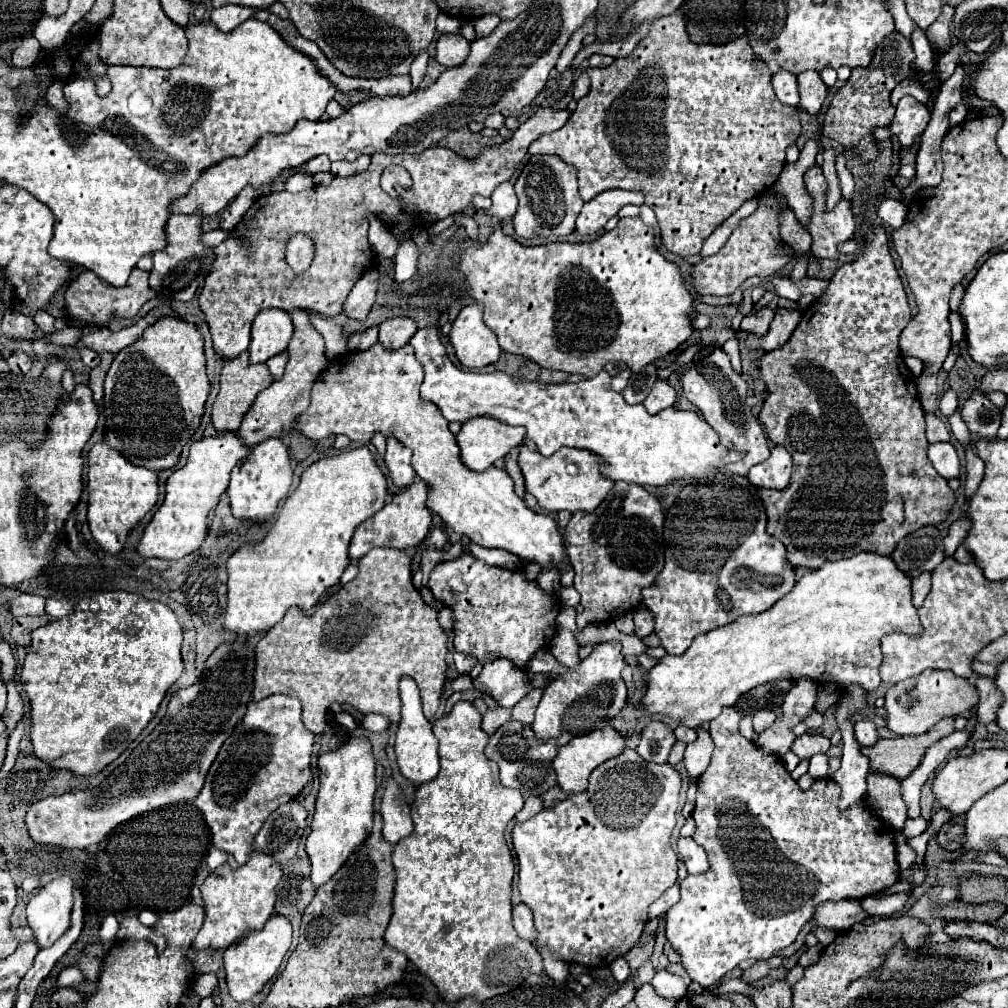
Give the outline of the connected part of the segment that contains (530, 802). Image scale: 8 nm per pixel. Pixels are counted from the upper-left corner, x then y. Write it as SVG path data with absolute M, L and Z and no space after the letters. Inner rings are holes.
M531 796L531 798L527 798L527 800L525 800L525 806L517 812L515 820L517 820L517 822L525 822L525 820L529 820L531 816L535 816L535 814L537 814L537 812L541 812L541 810L543 810L543 802L541 802L539 798Z

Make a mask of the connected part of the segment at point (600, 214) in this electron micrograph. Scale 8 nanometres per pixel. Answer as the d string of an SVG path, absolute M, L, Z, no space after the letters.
M609 190L595 196L591 202L587 202L577 218L575 230L579 234L595 234L603 230L607 220L615 216L623 206L627 204L643 204L643 194L631 192L631 190Z

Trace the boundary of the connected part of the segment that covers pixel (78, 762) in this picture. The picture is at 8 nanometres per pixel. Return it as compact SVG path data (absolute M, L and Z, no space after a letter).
M97 592L91 598L85 598L83 602L79 602L75 606L75 612L69 618L59 618L43 628L37 628L33 632L33 640L29 646L29 654L25 656L23 668L19 672L19 680L23 682L23 690L29 696L29 704L31 704L31 728L29 728L29 738L33 744L33 752L39 760L47 762L53 768L65 768L73 774L81 774L81 776L91 776L101 772L107 764L111 764L115 758L119 758L127 746L143 732L143 728L151 722L151 718L155 716L155 712L159 710L159 704L165 696L165 692L169 690L169 686L181 676L183 672L183 660L179 654L183 642L183 630L179 626L179 620L175 616L175 612L161 604L161 602L153 602L153 600L145 600L139 594L129 594L129 592Z

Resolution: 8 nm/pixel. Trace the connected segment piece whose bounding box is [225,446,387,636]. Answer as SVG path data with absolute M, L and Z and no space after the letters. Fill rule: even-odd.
M365 446L357 450L341 452L339 456L333 458L323 458L319 462L313 462L303 472L295 492L281 506L281 512L277 514L263 542L255 546L245 544L229 558L227 562L229 594L227 594L227 610L225 610L225 628L233 630L237 636L241 634L253 636L277 624L291 606L299 606L301 610L311 610L317 604L317 600L327 592L327 588L339 582L343 570L349 564L347 548L355 528L383 508L385 496L387 496L387 480Z

